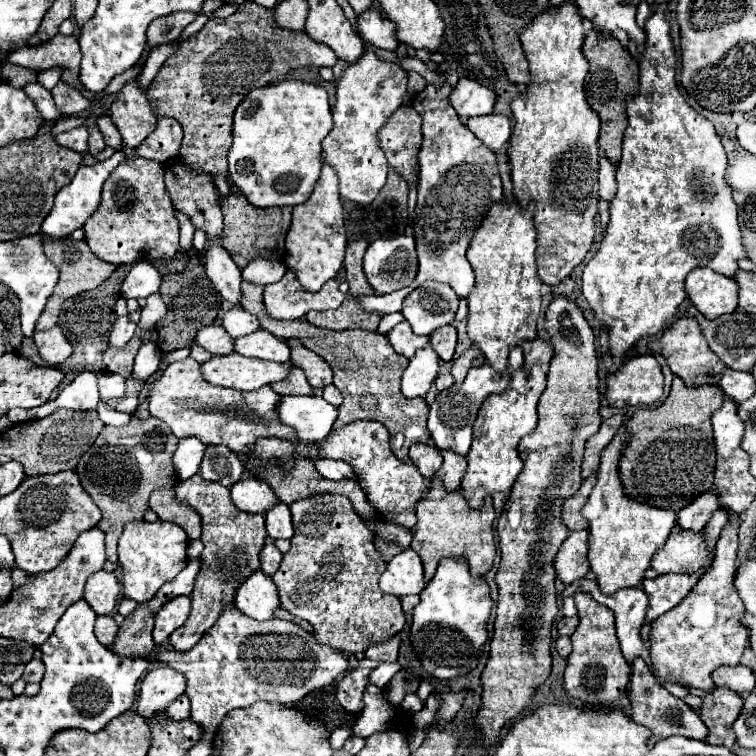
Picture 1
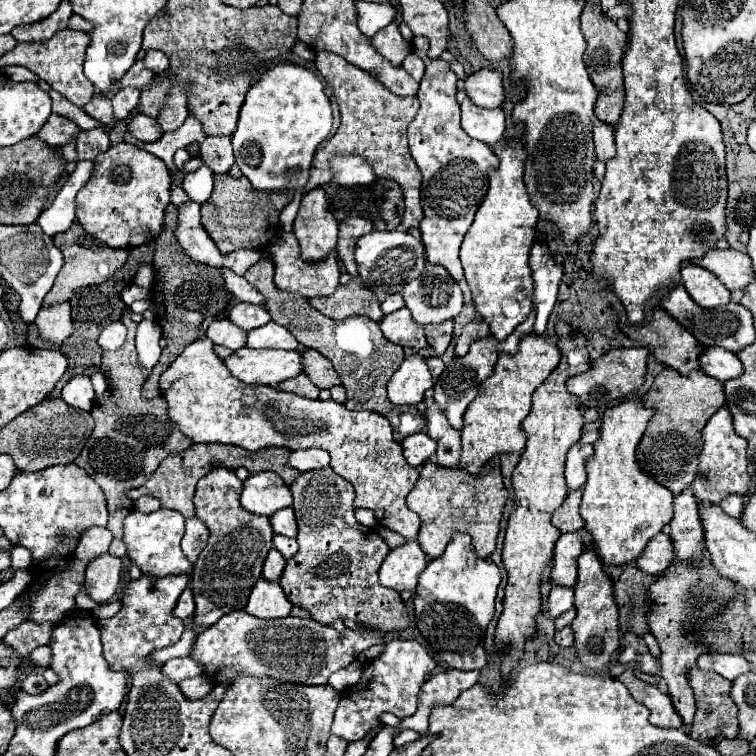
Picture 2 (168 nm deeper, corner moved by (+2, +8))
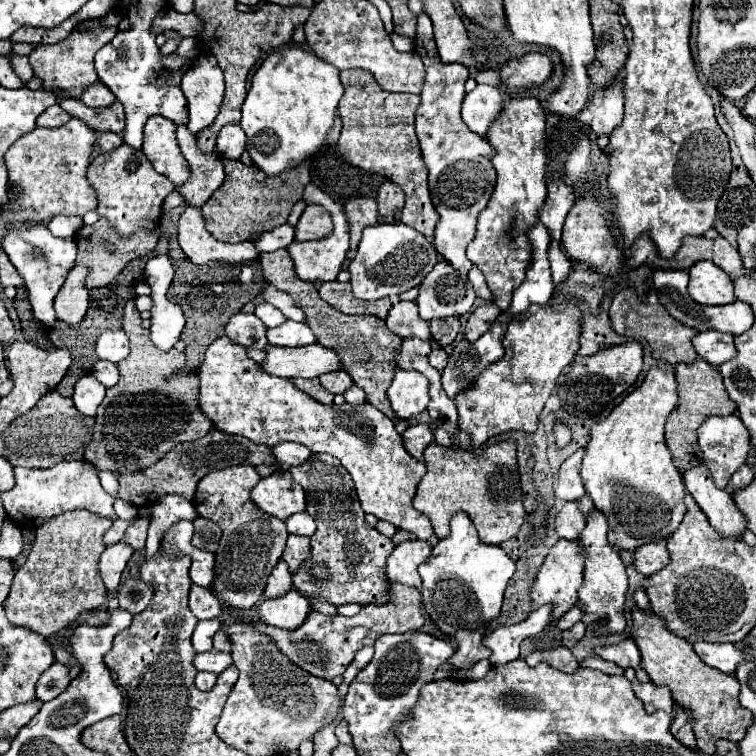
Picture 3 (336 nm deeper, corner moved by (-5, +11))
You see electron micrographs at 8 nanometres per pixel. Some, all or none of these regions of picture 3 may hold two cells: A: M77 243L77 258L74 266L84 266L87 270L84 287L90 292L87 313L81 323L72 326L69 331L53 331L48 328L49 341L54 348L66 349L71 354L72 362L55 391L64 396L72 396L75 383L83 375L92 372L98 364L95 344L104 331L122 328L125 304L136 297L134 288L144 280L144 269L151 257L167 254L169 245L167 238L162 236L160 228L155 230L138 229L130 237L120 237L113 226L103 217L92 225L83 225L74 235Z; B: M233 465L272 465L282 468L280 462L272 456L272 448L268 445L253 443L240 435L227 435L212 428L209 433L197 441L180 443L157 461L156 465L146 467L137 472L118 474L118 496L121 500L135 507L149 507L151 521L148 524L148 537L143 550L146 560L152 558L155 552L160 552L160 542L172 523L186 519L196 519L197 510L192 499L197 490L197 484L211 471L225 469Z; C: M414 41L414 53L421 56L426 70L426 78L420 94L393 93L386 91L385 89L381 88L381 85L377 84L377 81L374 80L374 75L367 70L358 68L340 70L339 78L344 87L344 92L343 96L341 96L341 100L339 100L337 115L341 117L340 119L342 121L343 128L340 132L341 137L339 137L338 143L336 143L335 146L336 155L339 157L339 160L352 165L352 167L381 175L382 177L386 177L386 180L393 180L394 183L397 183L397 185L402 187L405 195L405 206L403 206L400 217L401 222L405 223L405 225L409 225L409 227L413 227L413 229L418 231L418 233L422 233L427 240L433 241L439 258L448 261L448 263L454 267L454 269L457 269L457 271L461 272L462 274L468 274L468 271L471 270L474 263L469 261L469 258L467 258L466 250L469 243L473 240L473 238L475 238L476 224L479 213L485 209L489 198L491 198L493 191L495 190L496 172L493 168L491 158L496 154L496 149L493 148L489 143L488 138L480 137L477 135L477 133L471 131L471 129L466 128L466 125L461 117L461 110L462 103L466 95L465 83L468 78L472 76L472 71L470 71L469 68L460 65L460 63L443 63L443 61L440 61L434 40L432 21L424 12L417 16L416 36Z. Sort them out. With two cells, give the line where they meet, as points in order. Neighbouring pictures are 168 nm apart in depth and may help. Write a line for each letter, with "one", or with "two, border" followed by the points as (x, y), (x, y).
A: two, border (161, 235), (150, 252), (133, 258), (108, 284), (96, 286), (89, 291)
B: two, border (191, 501), (186, 500), (181, 495), (167, 493), (157, 498), (149, 507)
C: two, border (420, 94), (414, 128), (427, 169), (430, 201), (438, 214), (433, 240)

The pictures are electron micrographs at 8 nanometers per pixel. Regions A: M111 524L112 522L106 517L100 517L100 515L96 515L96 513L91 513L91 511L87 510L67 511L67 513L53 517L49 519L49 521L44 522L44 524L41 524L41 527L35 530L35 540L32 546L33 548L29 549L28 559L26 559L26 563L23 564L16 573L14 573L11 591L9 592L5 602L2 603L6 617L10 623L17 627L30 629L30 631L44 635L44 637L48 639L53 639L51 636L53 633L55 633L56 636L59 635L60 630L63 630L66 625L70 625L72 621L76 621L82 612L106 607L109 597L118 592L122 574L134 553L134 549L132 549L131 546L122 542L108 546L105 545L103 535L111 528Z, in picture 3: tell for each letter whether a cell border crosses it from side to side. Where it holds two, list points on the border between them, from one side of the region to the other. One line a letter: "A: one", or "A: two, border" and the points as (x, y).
A: two, border (105, 545), (100, 553), (97, 566), (100, 580), (109, 596)

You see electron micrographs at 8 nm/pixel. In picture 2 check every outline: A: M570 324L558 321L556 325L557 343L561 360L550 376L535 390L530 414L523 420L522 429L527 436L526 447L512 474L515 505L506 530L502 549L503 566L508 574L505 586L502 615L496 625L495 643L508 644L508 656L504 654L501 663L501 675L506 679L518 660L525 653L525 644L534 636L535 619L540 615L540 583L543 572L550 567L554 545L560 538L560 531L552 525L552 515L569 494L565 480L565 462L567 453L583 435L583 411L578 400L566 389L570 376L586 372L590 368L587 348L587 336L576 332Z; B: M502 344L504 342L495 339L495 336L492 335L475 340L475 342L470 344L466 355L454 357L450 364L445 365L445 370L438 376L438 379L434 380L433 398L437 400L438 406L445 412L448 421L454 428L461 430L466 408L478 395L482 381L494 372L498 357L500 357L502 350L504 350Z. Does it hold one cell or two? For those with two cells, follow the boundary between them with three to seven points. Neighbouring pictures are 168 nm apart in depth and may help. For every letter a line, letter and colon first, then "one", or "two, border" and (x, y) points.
A: one
B: one

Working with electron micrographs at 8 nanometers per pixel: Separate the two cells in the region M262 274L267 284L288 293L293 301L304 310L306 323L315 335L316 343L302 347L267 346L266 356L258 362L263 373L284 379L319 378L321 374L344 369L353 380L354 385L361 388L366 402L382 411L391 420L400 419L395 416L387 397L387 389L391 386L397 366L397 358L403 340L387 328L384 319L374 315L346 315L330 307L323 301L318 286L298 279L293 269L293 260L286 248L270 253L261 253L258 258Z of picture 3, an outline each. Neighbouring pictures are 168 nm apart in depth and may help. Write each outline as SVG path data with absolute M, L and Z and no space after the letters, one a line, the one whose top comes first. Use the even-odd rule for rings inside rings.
M286 248L270 253L261 253L258 258L262 274L267 284L288 293L293 301L304 310L306 323L310 325L319 345L333 349L340 357L342 369L353 380L354 385L361 388L366 396L366 402L382 411L391 420L400 419L395 416L387 397L387 389L391 386L397 366L397 358L403 340L387 328L384 319L374 315L346 315L330 307L323 301L318 292L318 286L298 279L293 269L293 260Z
M317 342L302 347L267 346L265 359L258 362L258 365L263 373L292 380L295 378L319 378L321 374L336 372L337 369L342 368L337 352L319 345Z

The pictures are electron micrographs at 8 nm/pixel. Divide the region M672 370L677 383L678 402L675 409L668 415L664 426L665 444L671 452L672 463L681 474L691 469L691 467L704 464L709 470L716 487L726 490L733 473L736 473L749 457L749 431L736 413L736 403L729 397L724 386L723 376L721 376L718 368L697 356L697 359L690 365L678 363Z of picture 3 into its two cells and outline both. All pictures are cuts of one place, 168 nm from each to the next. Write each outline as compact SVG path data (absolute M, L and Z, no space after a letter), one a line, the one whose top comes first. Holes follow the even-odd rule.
M697 356L697 359L686 365L678 363L672 368L677 383L678 402L668 415L664 426L664 438L672 455L672 463L679 473L685 473L696 465L702 464L702 451L698 445L697 429L705 419L713 415L727 416L736 413L736 403L727 393L723 376L718 368Z
M737 413L727 416L713 415L701 423L697 429L698 445L702 451L702 464L704 464L713 483L718 489L726 490L733 473L743 466L750 451L750 434Z

